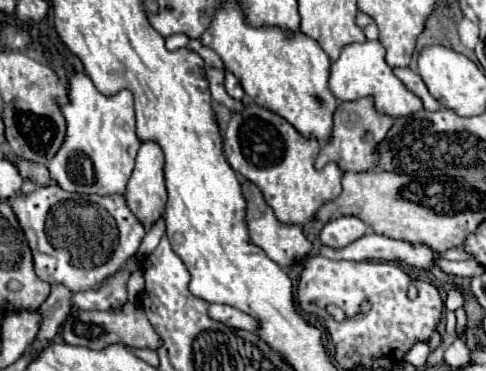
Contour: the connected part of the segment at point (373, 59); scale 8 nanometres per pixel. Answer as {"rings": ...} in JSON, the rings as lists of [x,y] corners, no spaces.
{"rings":[[[376,40],[364,44],[348,44],[342,50],[340,58],[332,64],[330,90],[342,102],[352,102],[364,96],[372,96],[376,112],[384,112],[384,116],[392,118],[412,116],[412,112],[424,110],[424,102],[414,92],[408,92],[408,88],[404,88],[404,84],[394,76],[392,68],[384,62],[384,48]]]}

